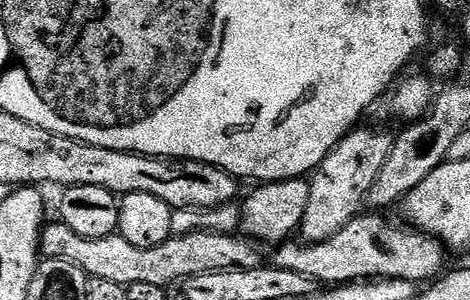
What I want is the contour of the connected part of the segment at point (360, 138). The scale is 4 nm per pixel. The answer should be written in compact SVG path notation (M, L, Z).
M355 129L348 134L324 157L318 170L309 176L310 192L308 193L308 209L304 209L304 221L300 235L307 243L328 241L328 237L336 237L348 221L363 210L370 198L370 190L380 177L380 169L384 169L384 161L388 161L388 153L394 147L394 139L386 136L382 129L362 131Z

